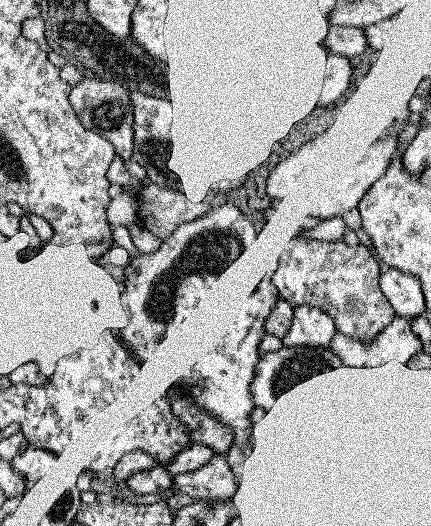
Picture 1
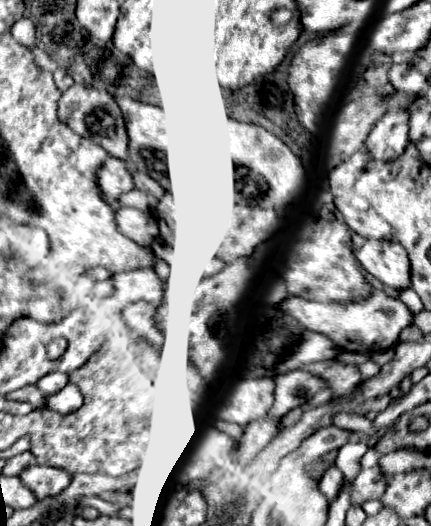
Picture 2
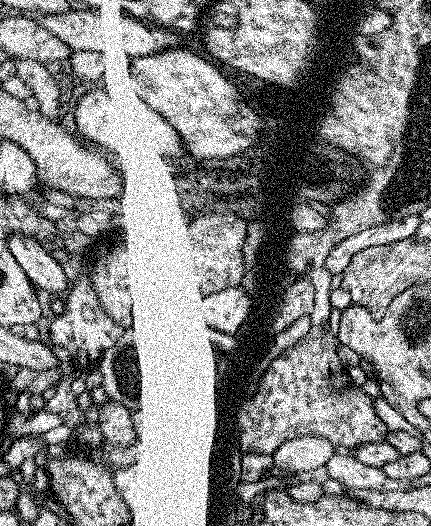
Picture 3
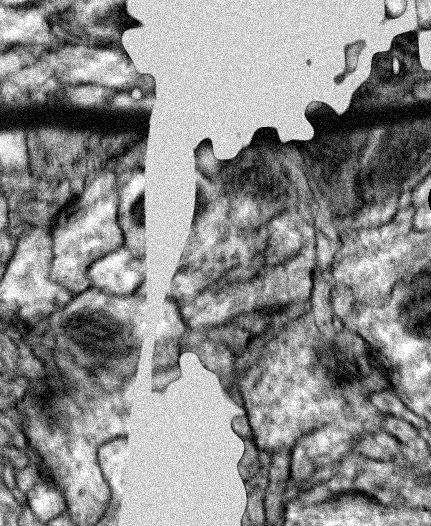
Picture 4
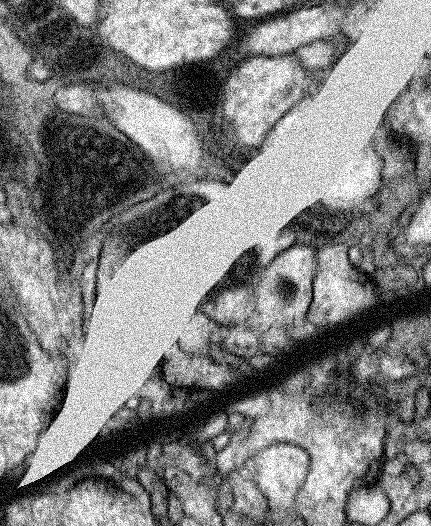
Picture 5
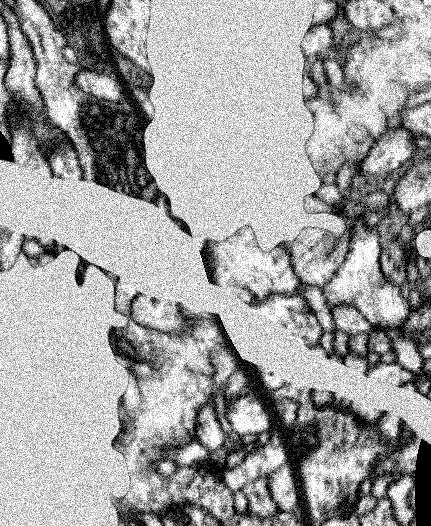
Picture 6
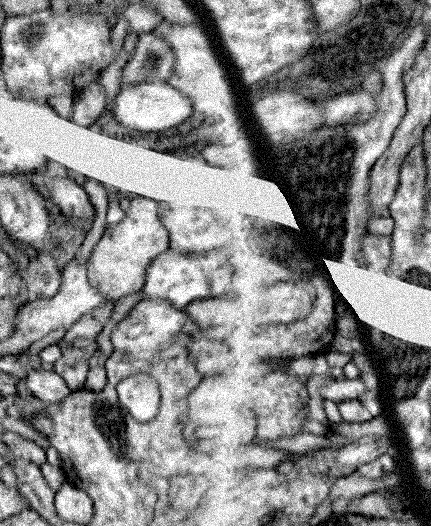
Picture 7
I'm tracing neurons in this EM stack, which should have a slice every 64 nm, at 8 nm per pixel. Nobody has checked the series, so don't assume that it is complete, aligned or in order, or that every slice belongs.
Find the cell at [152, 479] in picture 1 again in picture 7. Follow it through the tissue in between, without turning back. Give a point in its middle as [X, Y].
[362, 450]

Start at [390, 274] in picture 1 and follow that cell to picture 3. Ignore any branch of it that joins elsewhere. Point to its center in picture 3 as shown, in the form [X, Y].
[43, 270]

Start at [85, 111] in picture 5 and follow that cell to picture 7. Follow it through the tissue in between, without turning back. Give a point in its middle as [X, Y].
[353, 108]

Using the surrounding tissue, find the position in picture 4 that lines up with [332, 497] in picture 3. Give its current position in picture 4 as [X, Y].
[348, 495]

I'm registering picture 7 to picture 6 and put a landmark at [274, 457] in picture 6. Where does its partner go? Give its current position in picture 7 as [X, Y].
[172, 460]

